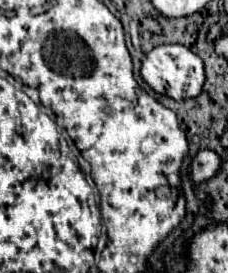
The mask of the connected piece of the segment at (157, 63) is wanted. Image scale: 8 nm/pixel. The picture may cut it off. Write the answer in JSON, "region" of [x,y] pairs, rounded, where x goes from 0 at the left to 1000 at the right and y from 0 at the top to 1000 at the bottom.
{"region":[[[706,161],[680,168],[645,212],[627,220],[618,242],[618,286],[697,344],[732,344],[759,366],[820,366],[855,359],[882,344],[890,308],[899,308],[899,256],[890,256],[890,220],[838,190],[803,161]]]}

